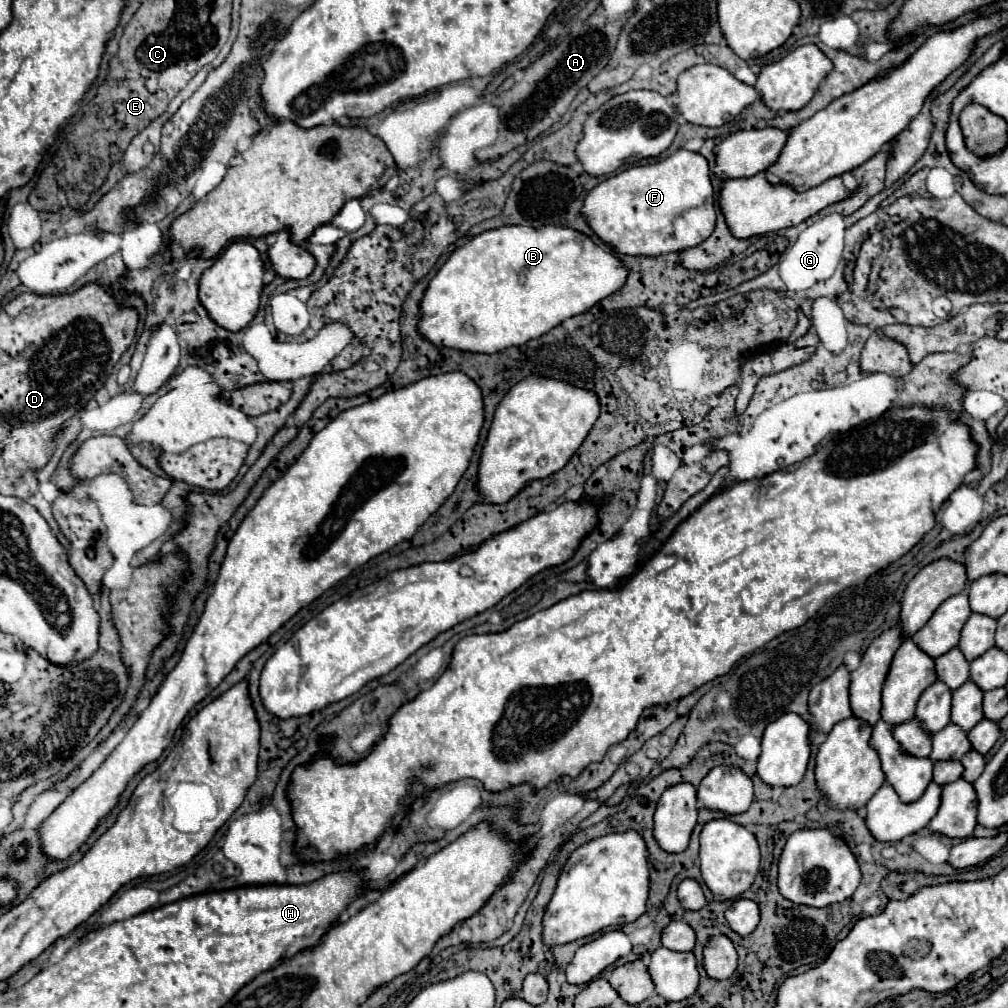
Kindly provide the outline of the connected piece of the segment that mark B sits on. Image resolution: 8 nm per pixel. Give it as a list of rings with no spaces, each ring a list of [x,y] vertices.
[[[513,225],[513,227],[499,227],[499,229],[491,229],[491,231],[485,231],[485,233],[479,233],[475,235],[469,243],[465,243],[463,247],[455,249],[451,253],[451,257],[445,261],[445,265],[437,271],[437,275],[429,281],[429,287],[421,299],[421,307],[419,307],[419,325],[417,325],[417,331],[423,339],[431,341],[433,345],[447,345],[451,349],[459,349],[459,351],[469,351],[469,353],[497,353],[497,351],[503,351],[511,345],[523,345],[535,337],[541,337],[543,333],[551,331],[553,327],[557,327],[561,321],[569,319],[569,317],[575,317],[587,309],[591,309],[595,303],[599,303],[601,299],[617,293],[623,285],[625,285],[625,279],[627,279],[627,269],[621,265],[621,261],[617,259],[615,253],[595,245],[587,235],[575,231],[575,229],[569,229],[569,227],[545,227],[545,229],[535,229],[535,227],[523,227],[523,225]]]

